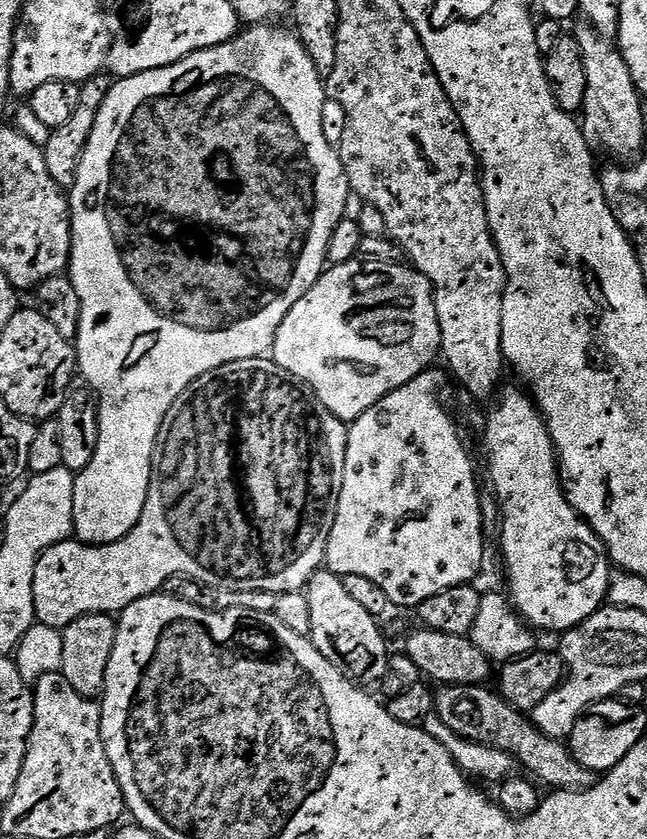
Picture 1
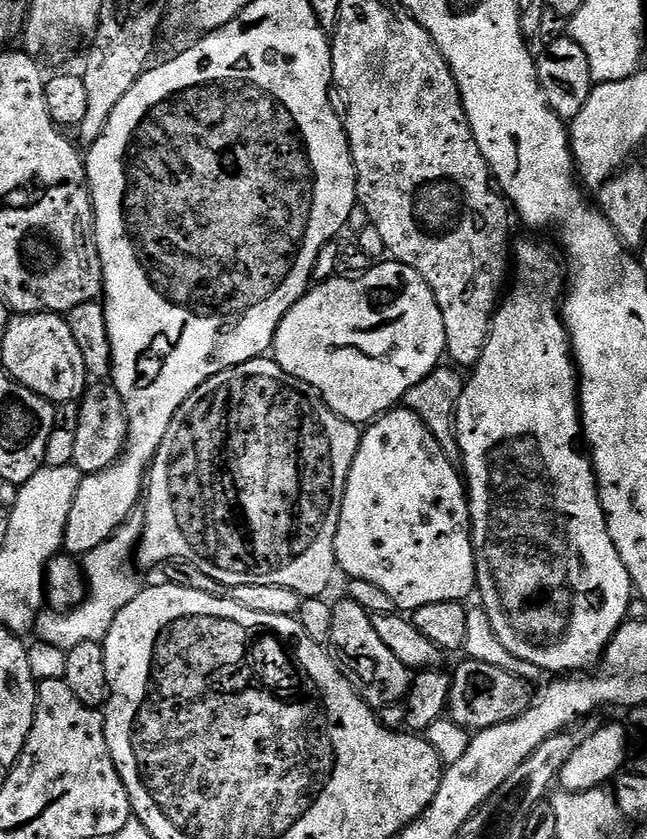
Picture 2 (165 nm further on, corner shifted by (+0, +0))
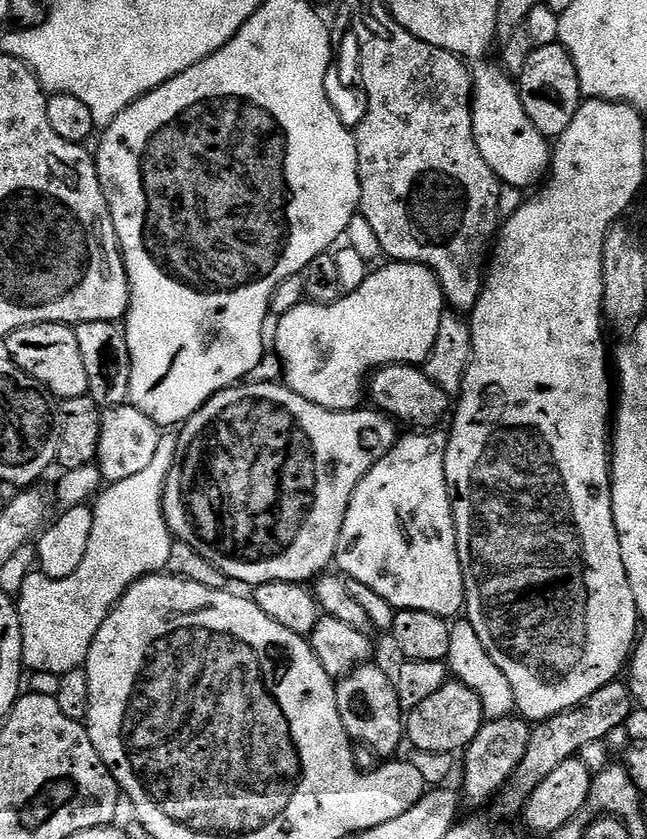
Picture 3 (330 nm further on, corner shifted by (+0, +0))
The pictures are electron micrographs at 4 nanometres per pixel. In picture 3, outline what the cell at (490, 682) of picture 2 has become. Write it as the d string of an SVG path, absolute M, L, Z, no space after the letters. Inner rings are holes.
M452 678L442 686L442 690L422 706L418 706L406 716L406 740L417 752L451 753L460 754L467 749L470 742L480 733L480 727L486 722L484 716L485 701L474 689L467 684L461 684L459 680Z

